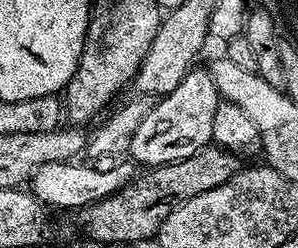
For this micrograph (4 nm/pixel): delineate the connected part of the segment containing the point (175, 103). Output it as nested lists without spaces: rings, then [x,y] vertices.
[[[191,68],[185,79],[181,79],[173,91],[158,98],[152,104],[149,115],[141,119],[141,127],[137,127],[131,140],[129,157],[132,162],[140,166],[143,164],[143,167],[177,163],[181,159],[189,159],[189,155],[201,151],[201,147],[212,144],[213,115],[221,98],[210,68],[199,68]]]

